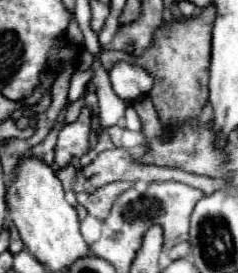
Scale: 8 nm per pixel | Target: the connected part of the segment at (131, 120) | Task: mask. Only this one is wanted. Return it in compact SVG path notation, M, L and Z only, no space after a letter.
M132 105L126 109L126 115L124 115L124 125L126 125L128 129L132 129L132 131L140 131L140 129L142 129L140 117L136 115L136 111L134 111L134 107L132 107Z

